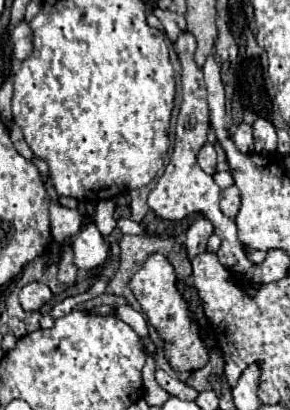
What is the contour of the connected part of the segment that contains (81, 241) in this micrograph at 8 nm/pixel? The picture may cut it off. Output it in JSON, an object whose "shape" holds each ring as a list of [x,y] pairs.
{"shape":[[[86,224],[74,238],[72,238],[74,262],[80,270],[92,270],[107,260],[109,247],[94,224]]]}

